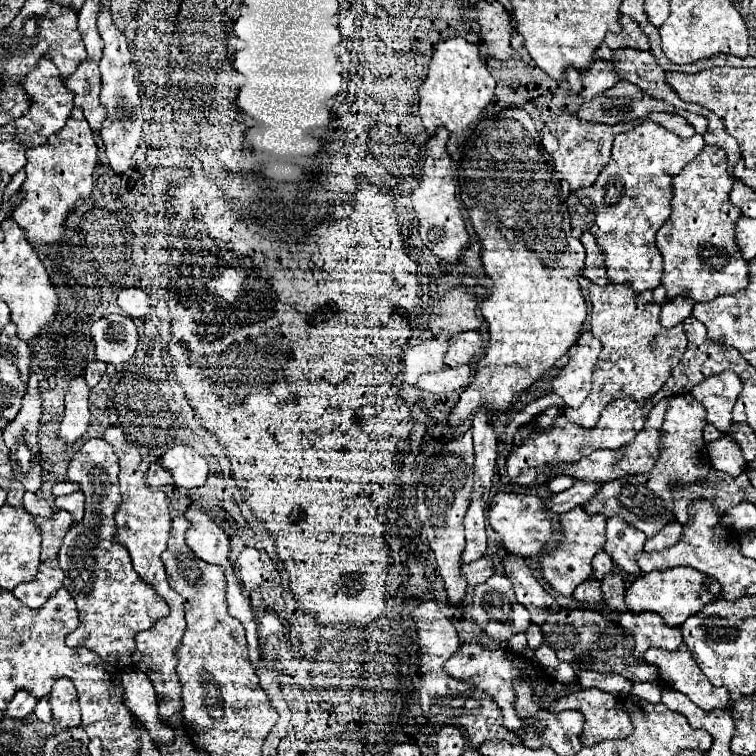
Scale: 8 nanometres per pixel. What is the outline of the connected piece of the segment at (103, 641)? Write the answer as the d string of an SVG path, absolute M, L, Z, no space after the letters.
M88 439L68 465L68 481L80 485L80 491L86 495L86 509L84 509L84 519L80 523L74 523L70 531L64 535L58 553L60 567L64 571L64 587L70 591L72 599L76 601L78 615L80 615L80 627L78 631L66 637L66 643L70 647L86 647L98 653L108 663L124 669L132 665L132 653L136 651L136 635L140 631L150 629L156 621L166 617L168 605L156 595L152 587L140 581L140 577L132 569L128 551L122 545L114 543L114 531L116 531L114 513L118 511L120 491L118 491L118 457L114 455L110 443L106 443L104 439Z

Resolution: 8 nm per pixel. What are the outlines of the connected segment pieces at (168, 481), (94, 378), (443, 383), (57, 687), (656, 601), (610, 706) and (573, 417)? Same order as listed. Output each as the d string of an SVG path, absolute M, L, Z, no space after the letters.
M152 463L148 469L148 485L152 487L162 487L162 485L172 485L172 477L166 473L166 469L158 463Z
M99 360L90 361L85 370L84 370L84 378L87 385L92 388L94 385L97 385L102 375L104 375L106 370L106 364Z
M462 365L462 367L446 367L442 371L436 371L436 373L426 373L418 379L416 387L418 389L424 389L424 391L430 391L430 393L452 393L460 387L466 387L470 383L470 377L472 377L472 369L468 365Z
M58 679L50 693L52 719L60 729L70 729L80 725L80 707L76 687L70 679Z
M686 565L644 573L626 591L626 605L630 607L630 611L654 611L662 615L664 621L672 627L680 627L690 615L696 615L706 603L712 603L716 599L720 599L720 585L712 577Z
M582 689L578 693L572 693L568 697L560 697L550 705L550 711L564 711L564 709L576 709L584 715L584 731L582 731L582 745L590 747L606 739L626 739L632 731L632 721L628 715L628 709L622 699L604 693L600 689Z
M612 283L604 287L592 285L588 297L592 303L590 333L600 339L602 353L594 367L594 385L586 401L578 409L564 409L564 415L580 427L594 427L602 409L614 399L650 399L670 377L672 367L680 363L688 345L682 325L670 329L660 325L660 305L654 301L652 291L638 293L630 291L626 283Z

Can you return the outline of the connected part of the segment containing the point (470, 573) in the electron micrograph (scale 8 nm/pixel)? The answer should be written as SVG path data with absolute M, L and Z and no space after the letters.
M482 557L474 563L468 563L468 565L462 565L462 573L468 581L468 587L466 587L466 595L464 595L464 601L462 605L470 605L472 603L472 591L476 585L484 583L492 573L494 573L494 565L492 565L492 559L488 557Z

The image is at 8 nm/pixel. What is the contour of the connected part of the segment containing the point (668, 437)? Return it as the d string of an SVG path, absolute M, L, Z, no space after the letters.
M688 393L670 397L668 411L660 429L662 443L656 467L642 475L604 483L594 493L594 499L590 499L590 503L586 503L586 507L582 509L590 515L602 513L606 517L620 517L632 527L644 531L646 537L654 537L668 521L674 519L670 483L696 483L702 481L710 471L706 443L702 439L704 425L706 425L706 411L698 401L694 401Z

